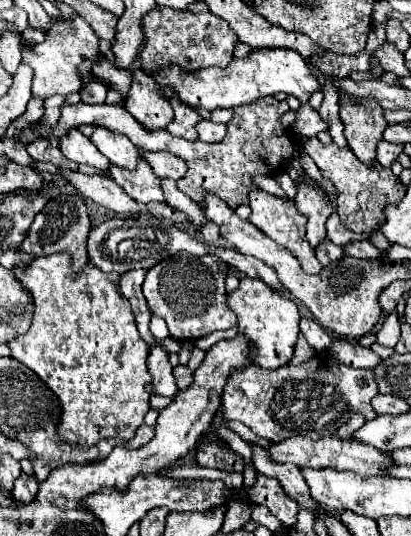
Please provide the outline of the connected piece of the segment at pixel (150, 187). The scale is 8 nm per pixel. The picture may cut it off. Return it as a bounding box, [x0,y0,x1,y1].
[109,159,165,203]

